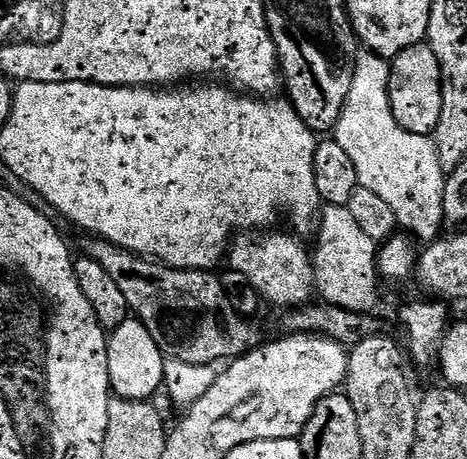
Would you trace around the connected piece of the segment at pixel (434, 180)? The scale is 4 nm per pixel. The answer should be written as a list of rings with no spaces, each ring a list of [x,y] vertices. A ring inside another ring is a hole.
[[[359,50],[358,56],[354,58],[352,89],[348,89],[348,101],[344,101],[344,109],[340,113],[332,137],[338,142],[340,149],[348,153],[352,165],[356,165],[358,186],[372,189],[372,193],[379,195],[392,208],[392,213],[396,213],[399,228],[403,232],[409,233],[415,240],[423,239],[421,242],[429,245],[443,234],[442,214],[444,213],[444,185],[447,172],[442,170],[433,138],[429,135],[408,133],[408,129],[401,127],[394,115],[384,113],[384,109],[389,106],[390,63],[374,51]]]

